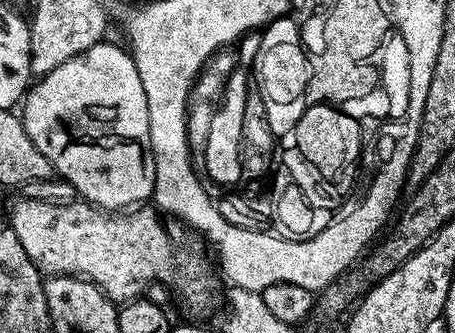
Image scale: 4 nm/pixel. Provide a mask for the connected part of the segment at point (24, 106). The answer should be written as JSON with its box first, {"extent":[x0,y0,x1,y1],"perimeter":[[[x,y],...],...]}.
{"extent":[21,40,154,212],"perimeter":[[[107,40],[99,41],[83,54],[65,60],[57,68],[53,68],[49,73],[42,75],[28,89],[21,103],[21,117],[29,140],[33,140],[33,144],[37,144],[37,148],[41,148],[41,152],[45,152],[45,156],[53,164],[56,175],[60,179],[63,177],[75,190],[83,190],[82,197],[86,201],[111,212],[123,212],[128,208],[135,208],[146,203],[143,201],[148,201],[152,197],[154,192],[154,158],[151,151],[151,137],[149,136],[149,104],[145,100],[145,88],[141,88],[141,76],[137,76],[135,60],[124,47],[122,50],[119,46],[110,46],[108,42]]]}

